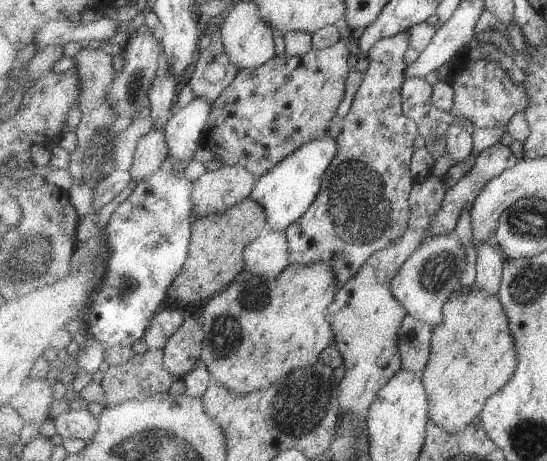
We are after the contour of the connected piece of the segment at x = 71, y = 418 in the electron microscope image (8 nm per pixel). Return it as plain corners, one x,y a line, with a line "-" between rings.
69,410
55,422
57,434
62,439
81,438
87,444
94,439
95,432
99,429
99,420
86,410

